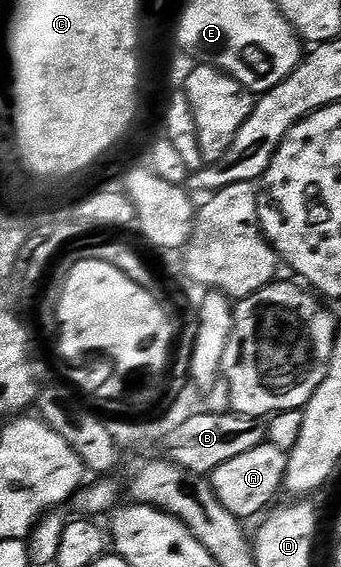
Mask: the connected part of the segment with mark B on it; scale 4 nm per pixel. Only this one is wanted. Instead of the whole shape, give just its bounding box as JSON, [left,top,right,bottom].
[163,412,267,476]

